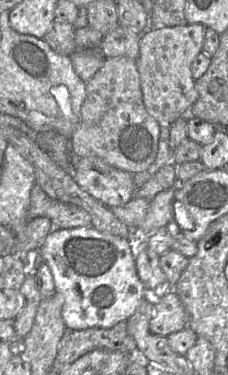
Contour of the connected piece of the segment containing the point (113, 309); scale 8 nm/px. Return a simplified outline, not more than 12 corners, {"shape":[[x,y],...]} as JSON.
{"shape":[[53,229],[35,253],[68,329],[111,328],[146,289],[138,239]]}

